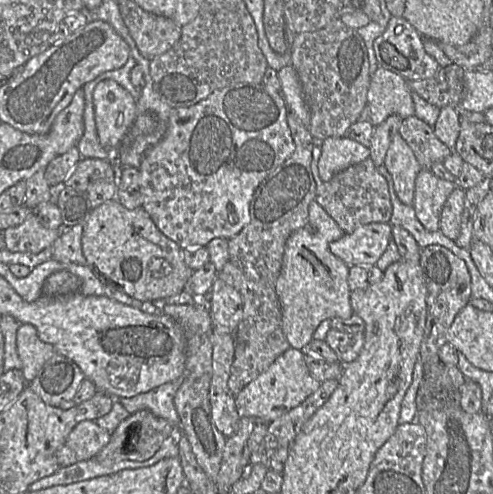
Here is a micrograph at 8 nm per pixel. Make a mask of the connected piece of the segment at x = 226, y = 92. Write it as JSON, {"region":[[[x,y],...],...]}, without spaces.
{"region":[[[237,83],[224,87],[200,102],[184,108],[173,108],[163,137],[149,147],[140,163],[140,193],[142,208],[149,214],[157,228],[169,239],[183,248],[205,247],[214,238],[230,239],[248,223],[250,202],[260,183],[278,166],[283,164],[294,151],[294,142],[287,122],[288,108],[281,93],[262,83]]]}

